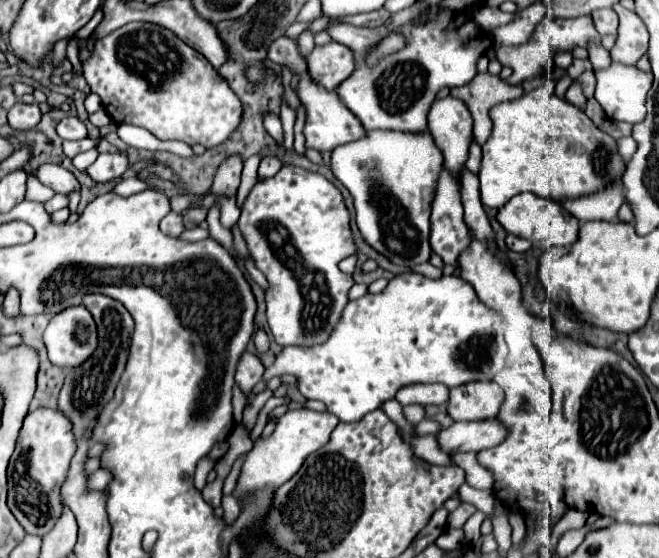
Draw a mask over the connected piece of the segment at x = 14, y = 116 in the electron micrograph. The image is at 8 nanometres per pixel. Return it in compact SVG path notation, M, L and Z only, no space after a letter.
M16 103L10 113L8 113L8 123L14 129L30 129L40 121L40 109L38 105L26 105L26 103Z

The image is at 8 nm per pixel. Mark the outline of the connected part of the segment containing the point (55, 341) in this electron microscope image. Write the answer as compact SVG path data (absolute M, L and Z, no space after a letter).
M84 305L56 313L44 331L48 357L54 365L70 369L86 361L96 349L96 325Z

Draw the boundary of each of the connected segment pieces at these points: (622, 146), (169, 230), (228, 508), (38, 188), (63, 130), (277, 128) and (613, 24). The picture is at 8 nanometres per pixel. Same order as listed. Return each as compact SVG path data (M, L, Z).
M622 137L618 139L618 153L622 155L624 161L628 161L636 153L636 141L632 137Z
M172 211L160 221L160 229L162 229L166 235L170 235L170 237L180 237L180 235L186 231L186 227L184 227L184 223L182 223L182 215L172 213Z
M224 495L221 506L224 507L224 519L226 519L226 523L232 523L238 517L238 513L240 513L238 501L232 495Z
M28 176L26 199L32 199L32 201L48 201L53 194L54 191L43 185L35 176Z
M64 117L58 125L56 125L56 133L62 137L62 139L70 139L70 141L76 141L76 139L84 139L86 137L86 125L78 119L78 117Z
M266 115L264 117L264 121L266 121L266 129L268 129L268 133L278 141L278 145L282 145L282 141L284 141L284 133L282 133L282 123L280 123L280 119L278 119L278 115Z
M612 7L592 11L592 21L594 21L594 27L596 27L596 31L600 35L616 33L616 29L618 29L618 15L616 15L616 11Z

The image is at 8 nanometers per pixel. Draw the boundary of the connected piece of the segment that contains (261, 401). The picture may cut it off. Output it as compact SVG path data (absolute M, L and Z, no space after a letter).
M264 389L264 391L260 391L260 393L254 397L250 405L245 407L241 424L246 429L251 430L254 427L260 410L270 397L272 397L272 391L270 391L270 389Z

